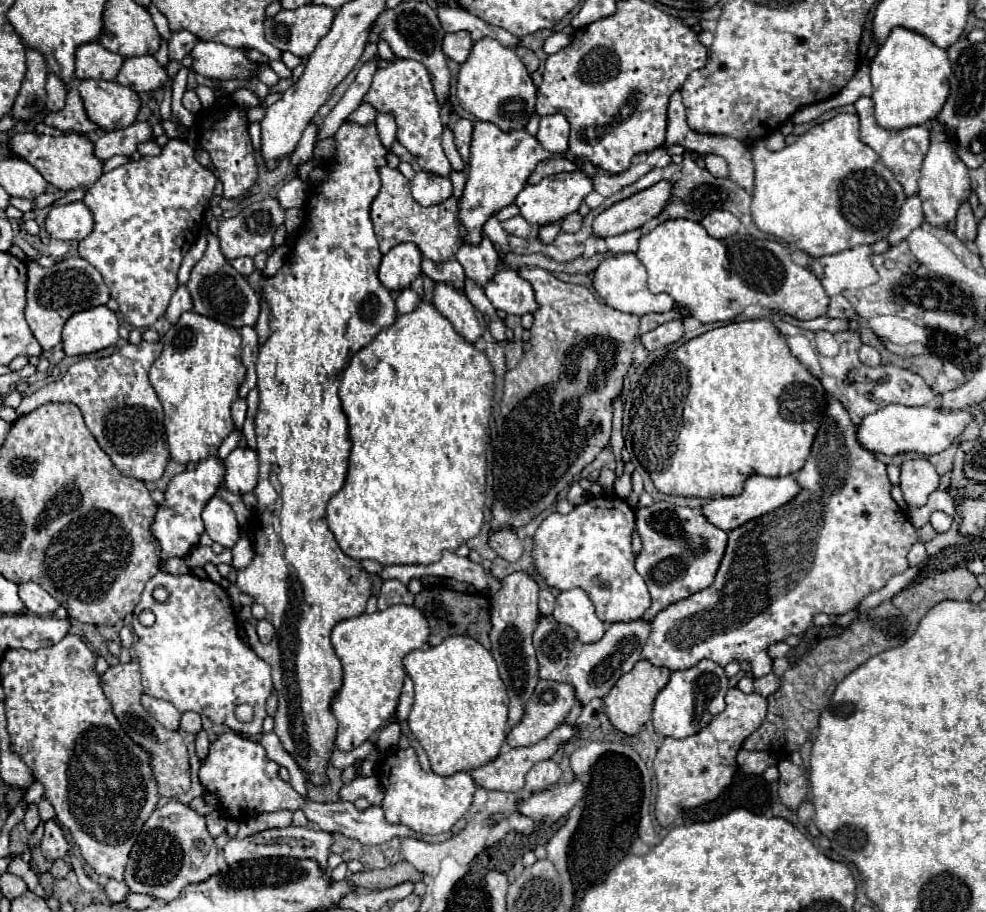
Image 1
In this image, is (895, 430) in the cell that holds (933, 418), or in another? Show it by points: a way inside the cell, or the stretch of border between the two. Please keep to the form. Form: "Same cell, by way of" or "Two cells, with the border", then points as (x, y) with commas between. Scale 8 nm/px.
Same cell, by way of (914, 425)

